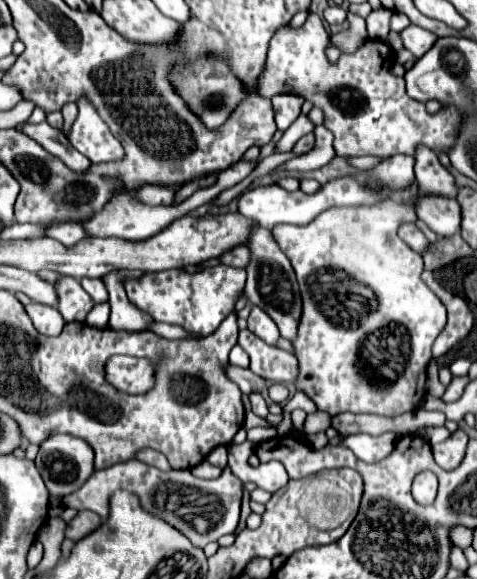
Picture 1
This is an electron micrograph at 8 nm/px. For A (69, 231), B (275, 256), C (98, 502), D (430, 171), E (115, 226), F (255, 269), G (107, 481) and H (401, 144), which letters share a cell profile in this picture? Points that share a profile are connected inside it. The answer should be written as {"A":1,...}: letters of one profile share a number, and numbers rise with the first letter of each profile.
{"A":1,"B":2,"C":3,"D":4,"E":5,"F":2,"G":3,"H":6}

